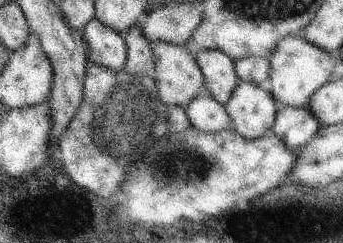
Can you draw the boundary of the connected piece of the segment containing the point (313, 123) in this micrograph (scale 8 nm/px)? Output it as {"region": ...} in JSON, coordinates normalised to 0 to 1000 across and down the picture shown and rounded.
{"region":[[[831,436],[808,461],[787,547],[802,551],[857,626],[933,535],[930,494],[892,440]]]}

